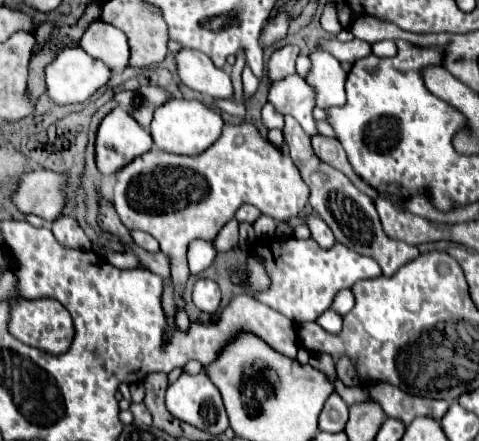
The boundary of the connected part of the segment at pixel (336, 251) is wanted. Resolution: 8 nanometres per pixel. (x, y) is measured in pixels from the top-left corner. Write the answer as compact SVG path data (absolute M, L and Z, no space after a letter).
M272 237L260 239L254 245L254 255L266 265L266 271L272 279L270 289L260 293L258 301L292 319L294 323L316 321L332 305L332 299L340 289L350 289L358 279L374 279L382 275L378 263L372 257L358 255L340 243L330 249L322 249L314 239L292 237L284 243L278 243Z

